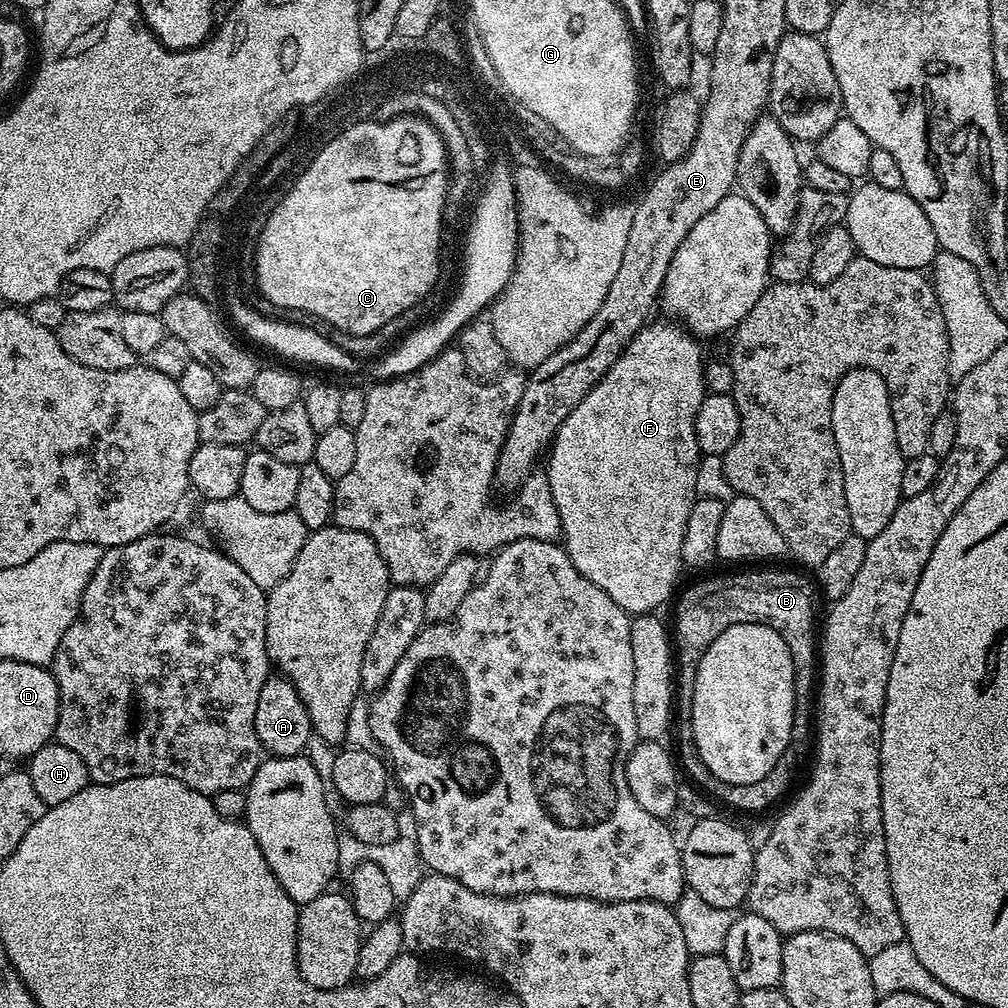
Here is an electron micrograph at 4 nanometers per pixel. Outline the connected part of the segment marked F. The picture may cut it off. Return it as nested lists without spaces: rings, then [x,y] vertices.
[[[664,322],[668,324],[649,323],[640,329],[626,346],[626,350],[614,362],[614,366],[608,368],[608,372],[595,384],[574,406],[574,410],[564,419],[562,426],[556,431],[556,438],[550,445],[550,455],[547,457],[548,481],[554,498],[554,506],[560,515],[560,531],[562,533],[562,544],[568,556],[574,562],[574,566],[590,582],[594,582],[618,606],[622,606],[629,614],[652,614],[657,611],[659,604],[664,604],[668,599],[673,599],[677,591],[676,579],[682,573],[682,534],[686,534],[686,518],[690,518],[693,500],[697,499],[696,483],[698,482],[698,466],[700,465],[701,450],[696,437],[696,415],[698,408],[702,406],[706,395],[705,365],[706,357],[700,353],[701,341],[685,330],[679,323]]]

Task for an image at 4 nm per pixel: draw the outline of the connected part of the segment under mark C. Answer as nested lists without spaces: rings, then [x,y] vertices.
[[[399,116],[396,119],[379,121],[368,119],[363,124],[350,126],[340,137],[334,138],[330,143],[325,145],[312,161],[291,181],[290,187],[285,191],[276,204],[276,208],[269,213],[268,218],[264,221],[264,228],[260,231],[260,237],[256,241],[255,248],[255,283],[258,285],[258,292],[261,297],[270,302],[274,302],[278,306],[286,306],[294,310],[306,310],[310,314],[318,314],[318,318],[322,318],[326,322],[330,322],[339,328],[342,332],[349,332],[355,336],[365,336],[374,330],[378,330],[378,326],[386,326],[386,322],[390,322],[390,318],[394,318],[398,314],[415,309],[416,303],[431,290],[436,284],[436,279],[440,276],[440,231],[444,228],[444,203],[448,200],[448,180],[450,181],[450,157],[448,150],[444,146],[444,140],[440,137],[440,131],[433,124],[428,123],[423,116]]]

